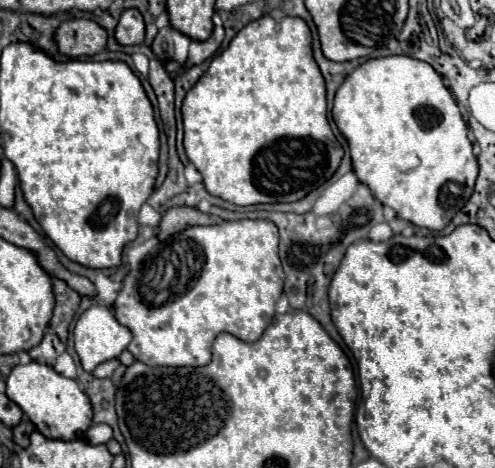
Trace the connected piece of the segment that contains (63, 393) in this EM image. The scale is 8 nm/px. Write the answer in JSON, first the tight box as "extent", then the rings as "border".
{"extent":[6,361,92,439],"border":[[[32,361],[30,365],[18,365],[6,379],[6,395],[20,405],[30,417],[36,429],[50,439],[82,439],[92,423],[92,405],[74,379],[56,373],[44,363]]]}

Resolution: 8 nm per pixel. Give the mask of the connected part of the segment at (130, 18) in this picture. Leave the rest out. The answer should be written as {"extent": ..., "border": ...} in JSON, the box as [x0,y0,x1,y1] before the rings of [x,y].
{"extent":[116,9,146,45],"border":[[[126,9],[116,27],[116,41],[120,45],[138,45],[144,41],[146,25],[138,9]]]}

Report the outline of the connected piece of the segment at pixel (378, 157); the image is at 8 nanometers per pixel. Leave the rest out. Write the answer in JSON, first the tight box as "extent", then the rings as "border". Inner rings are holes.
{"extent":[332,55,478,231],"border":[[[406,55],[368,59],[354,69],[338,89],[332,117],[340,133],[348,139],[358,179],[370,187],[372,195],[382,205],[392,207],[400,219],[440,231],[466,205],[478,177],[478,161],[472,153],[472,141],[468,139],[468,125],[464,123],[452,93],[426,61]]]}

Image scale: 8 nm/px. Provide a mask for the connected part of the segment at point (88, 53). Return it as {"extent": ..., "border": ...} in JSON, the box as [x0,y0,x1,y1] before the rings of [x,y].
{"extent":[56,19,106,57],"border":[[[70,19],[56,31],[58,49],[68,57],[92,57],[106,47],[106,41],[106,29],[92,19]]]}

